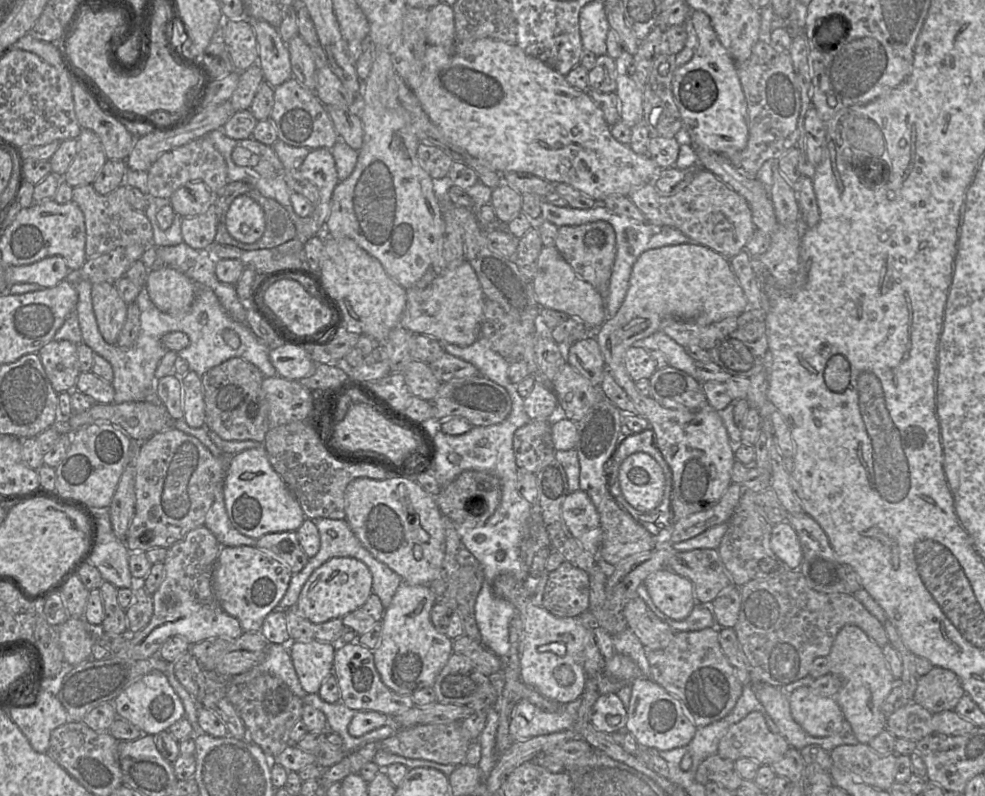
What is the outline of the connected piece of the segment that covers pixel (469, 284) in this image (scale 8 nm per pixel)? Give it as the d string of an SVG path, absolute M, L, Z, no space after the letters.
M463 259L439 274L427 287L407 290L399 326L413 334L434 337L441 343L470 346L480 338L485 300L473 267Z

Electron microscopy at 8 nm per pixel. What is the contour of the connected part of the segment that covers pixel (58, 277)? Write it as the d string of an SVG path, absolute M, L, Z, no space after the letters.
M51 256L28 265L10 266L5 273L7 287L14 284L37 284L52 288L66 280L71 269L61 256Z

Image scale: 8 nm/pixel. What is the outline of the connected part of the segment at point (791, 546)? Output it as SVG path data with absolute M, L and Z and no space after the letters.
M788 522L772 527L770 547L788 569L792 571L799 569L803 552L798 535Z

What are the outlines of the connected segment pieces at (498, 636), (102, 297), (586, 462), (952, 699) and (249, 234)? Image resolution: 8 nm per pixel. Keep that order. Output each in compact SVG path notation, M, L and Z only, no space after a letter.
M485 583L476 598L473 618L479 630L479 641L497 657L509 653L509 626L514 616L513 605L496 596L490 584Z
M113 283L91 284L92 308L103 338L115 344L127 316L127 304L120 298Z
M604 397L598 403L596 403L584 417L576 421L577 430L579 433L579 441L574 449L578 453L580 464L579 490L586 492L591 498L592 502L596 504L599 504L603 498L608 498L608 496L611 496L609 468L621 440L626 434L630 433L625 433L624 431L622 424L623 413L624 412L614 403Z
M933 667L927 674L917 678L913 694L913 701L931 714L955 709L959 700L967 695L959 677L951 670L942 667Z
M247 195L233 200L224 212L223 223L234 239L246 244L258 241L266 225L262 207Z

